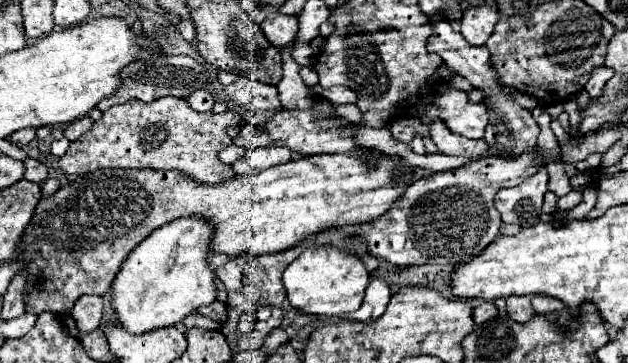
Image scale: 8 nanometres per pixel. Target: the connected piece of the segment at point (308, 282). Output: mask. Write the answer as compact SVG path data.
M332 244L306 248L292 264L284 270L282 276L288 300L294 308L304 314L324 314L334 318L346 318L356 312L364 300L364 290L370 282L370 272L364 262L350 254L342 252Z

